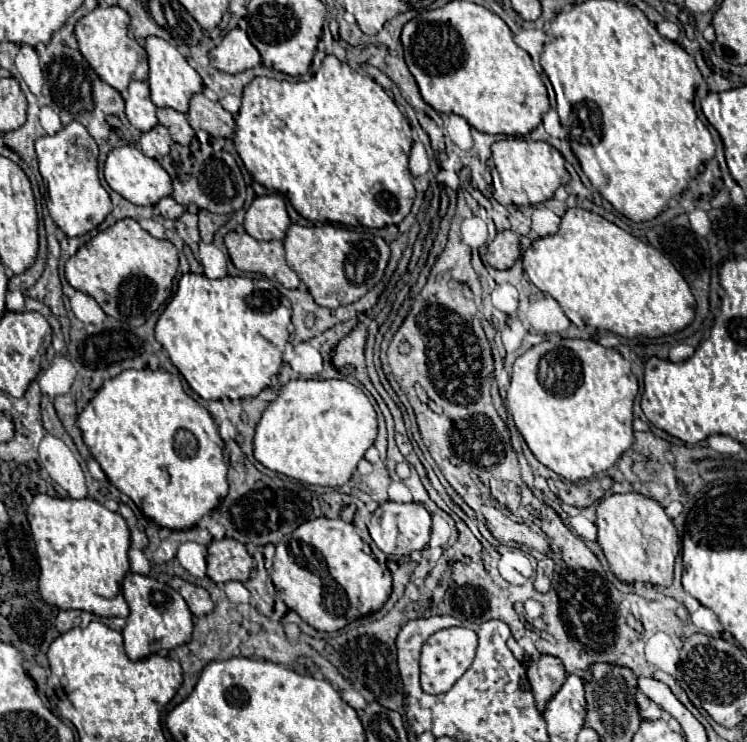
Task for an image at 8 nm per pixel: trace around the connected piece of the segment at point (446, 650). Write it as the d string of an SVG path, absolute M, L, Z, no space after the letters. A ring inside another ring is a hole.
M463 626L443 628L427 638L421 648L421 688L427 694L443 694L447 692L471 666L477 650L477 636L473 630Z

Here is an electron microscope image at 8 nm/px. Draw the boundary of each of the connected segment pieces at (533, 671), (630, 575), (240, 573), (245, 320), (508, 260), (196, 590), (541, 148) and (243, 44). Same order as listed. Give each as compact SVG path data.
M541 654L539 658L527 656L525 674L535 694L539 710L545 708L545 702L563 686L567 676L563 662L557 656L549 656L549 654Z
M639 492L611 494L599 502L595 524L599 528L597 542L617 580L625 584L641 580L655 586L671 586L673 564L679 554L679 534L657 500Z
M213 540L209 544L209 556L207 556L207 576L215 584L223 584L229 580L247 582L253 568L253 558L249 556L247 548L233 540Z
M183 274L177 292L163 310L155 326L157 342L169 352L171 362L183 374L193 392L203 400L241 400L257 396L271 384L281 366L281 356L289 340L291 308L289 300L267 278L249 276L225 276L211 280L203 274Z
M513 230L497 232L495 240L487 248L487 262L497 270L507 270L519 258L519 234Z
M177 576L171 578L167 584L171 588L175 588L183 596L183 600L187 600L187 606L195 616L205 616L205 614L209 614L213 610L213 602L211 602L207 590L203 590L201 586L185 582L185 580L177 578Z
M505 138L491 146L492 156L488 167L492 176L493 198L504 206L529 206L549 200L559 186L569 182L565 160L557 148L547 142Z
M241 28L229 30L223 36L221 44L209 52L209 56L211 56L211 64L227 74L237 74L261 64L261 56L257 48L251 44L247 32Z

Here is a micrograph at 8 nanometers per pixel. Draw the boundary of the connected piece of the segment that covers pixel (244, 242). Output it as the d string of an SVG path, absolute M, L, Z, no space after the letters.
M229 232L225 246L235 268L243 272L263 274L281 282L285 288L297 288L299 276L285 262L283 242L261 242L245 232Z

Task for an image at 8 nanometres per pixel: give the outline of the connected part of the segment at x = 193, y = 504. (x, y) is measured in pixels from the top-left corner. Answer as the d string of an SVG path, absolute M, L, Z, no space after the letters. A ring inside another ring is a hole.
M127 370L127 372L121 372L119 376L111 378L111 380L105 380L103 388L97 392L97 396L83 408L83 412L77 416L77 426L83 434L83 442L87 444L91 456L99 462L99 466L103 468L103 472L107 474L109 482L123 494L127 494L139 508L145 514L147 518L154 521L155 524L163 526L163 528L171 528L171 530L185 530L185 528L191 528L195 526L205 514L209 514L221 498L227 496L227 468L229 468L229 458L227 458L227 452L225 452L225 444L219 436L219 430L217 430L217 424L213 422L211 414L199 406L191 396L187 396L183 392L183 386L181 386L181 380L175 376L175 374L169 374L167 370ZM179 430L187 430L195 436L197 444L177 444L175 440L175 434Z

